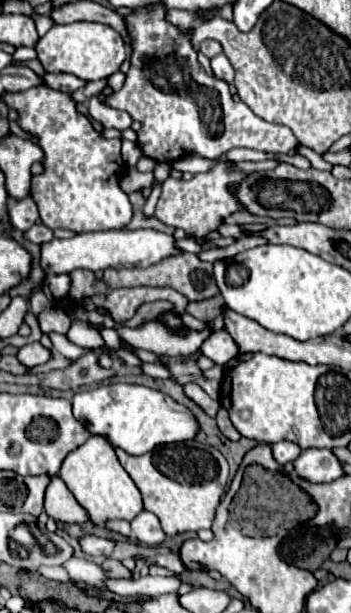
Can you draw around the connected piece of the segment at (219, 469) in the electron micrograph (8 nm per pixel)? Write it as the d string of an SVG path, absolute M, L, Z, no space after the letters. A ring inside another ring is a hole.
M192 439L156 447L140 457L128 455L122 449L116 449L116 455L132 481L136 481L136 487L142 489L144 509L160 519L166 535L172 537L186 531L200 531L212 525L214 511L228 481L228 469L224 469L226 459L216 447Z

